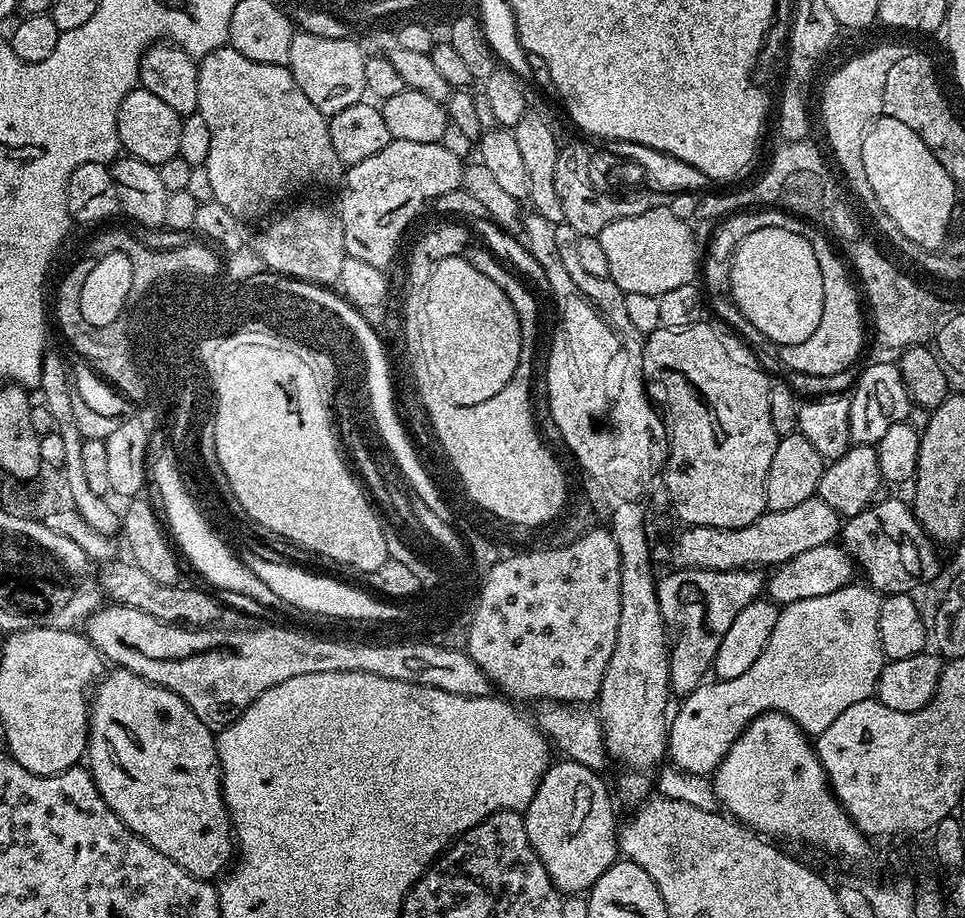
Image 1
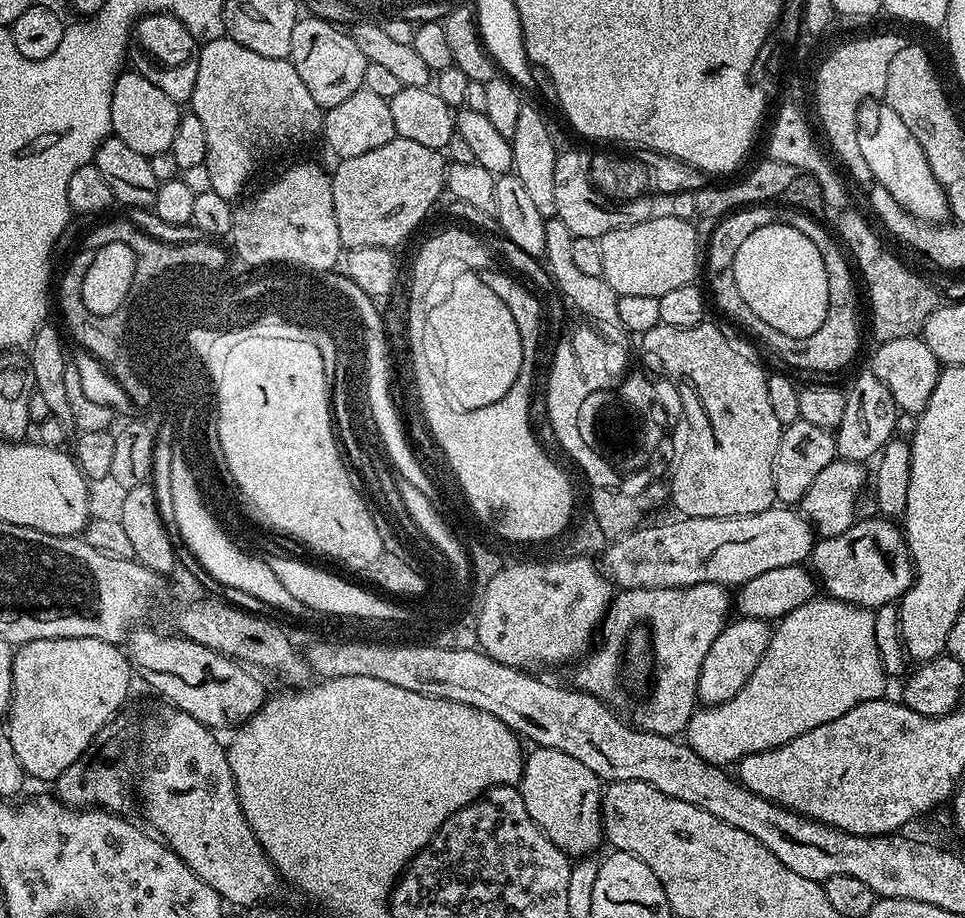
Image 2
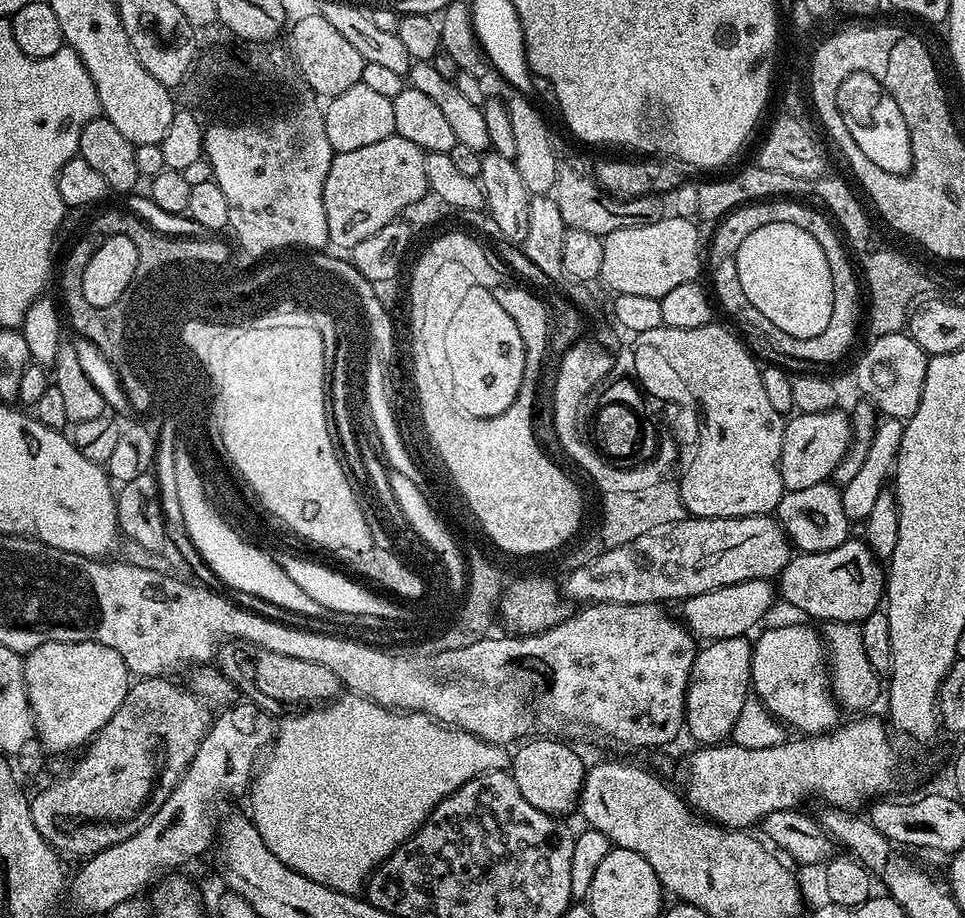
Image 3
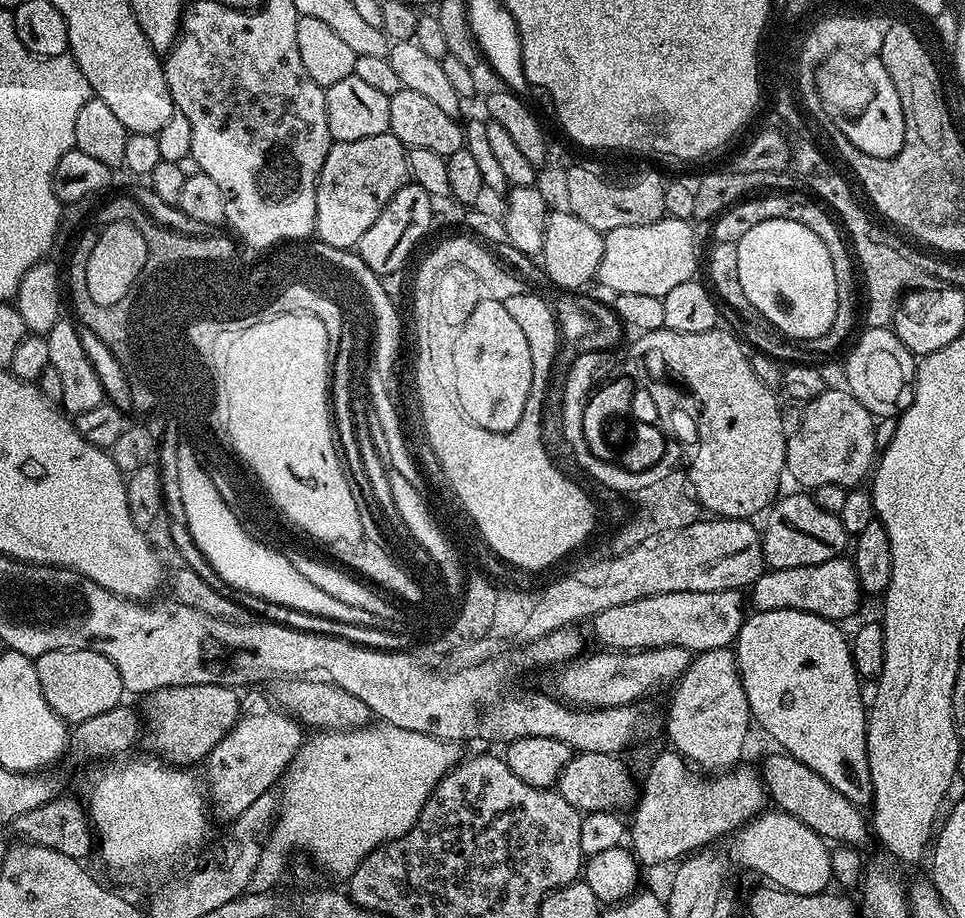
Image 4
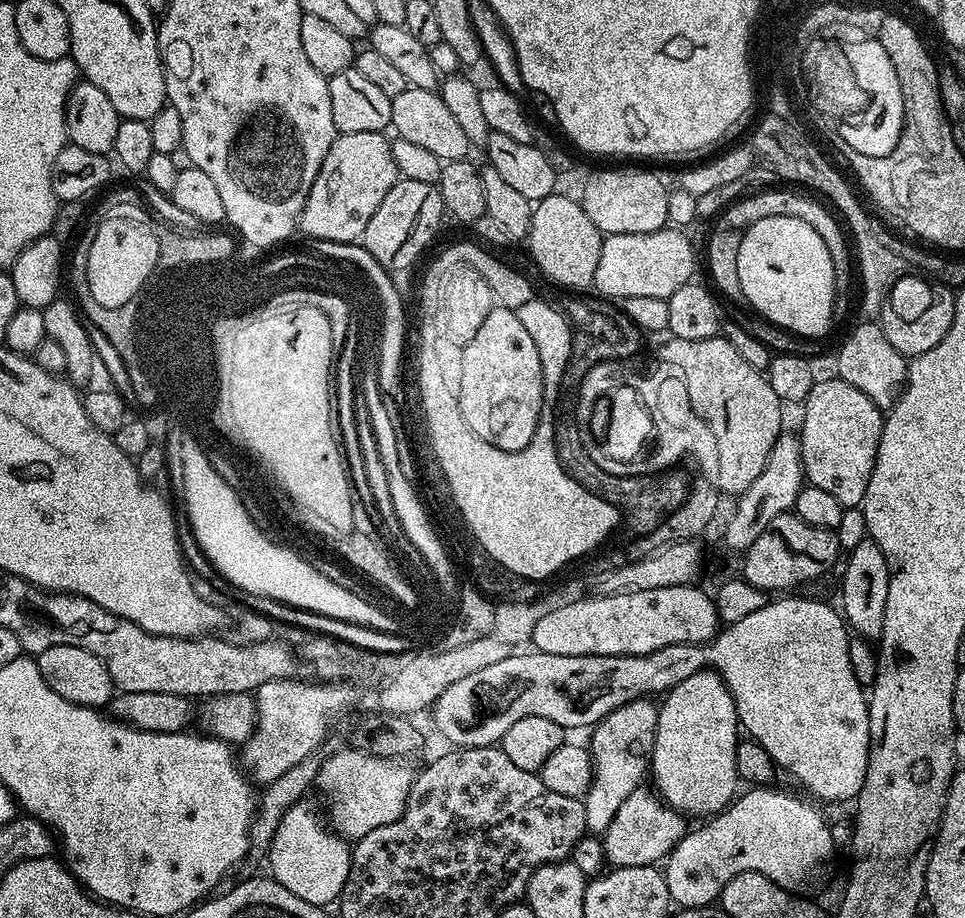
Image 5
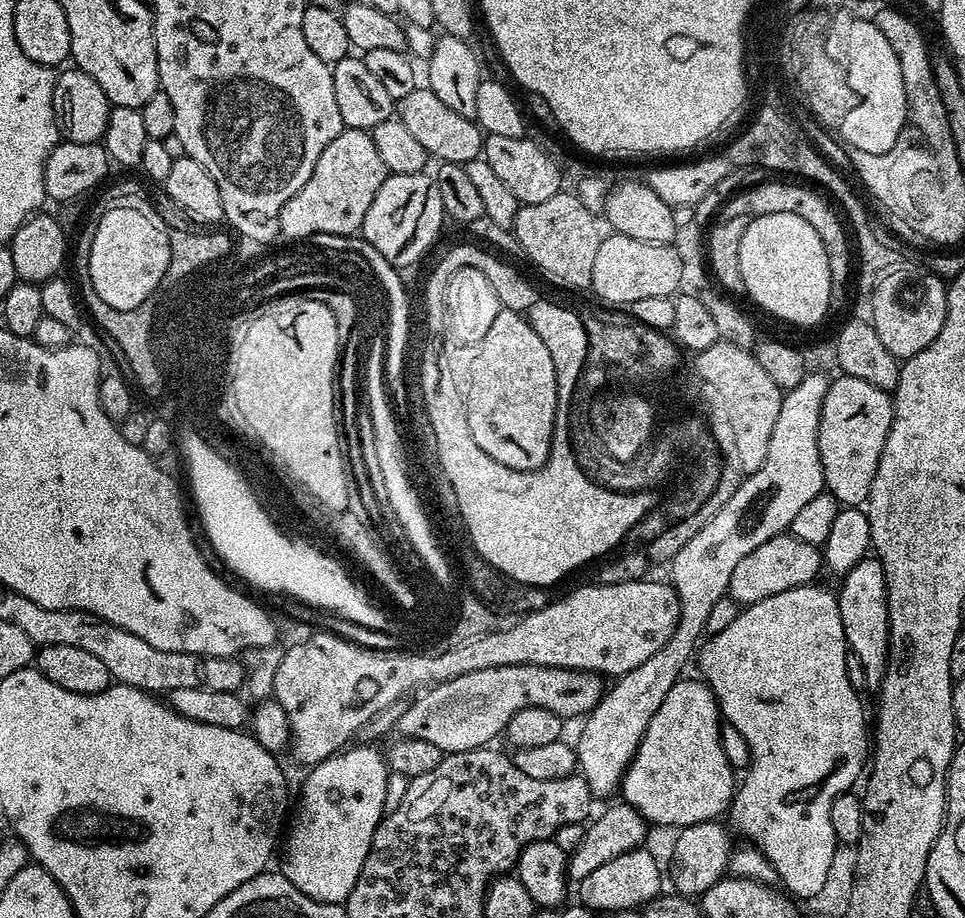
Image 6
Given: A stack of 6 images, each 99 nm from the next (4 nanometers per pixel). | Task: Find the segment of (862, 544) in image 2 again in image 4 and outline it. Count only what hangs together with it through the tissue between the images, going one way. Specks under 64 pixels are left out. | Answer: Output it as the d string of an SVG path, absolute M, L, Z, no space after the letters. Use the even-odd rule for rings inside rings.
M844 556L822 562L818 566L790 566L790 570L768 568L751 584L751 592L750 604L755 611L769 612L789 608L802 610L806 614L818 614L833 622L844 622L847 616L854 615L862 599L856 568L851 559Z

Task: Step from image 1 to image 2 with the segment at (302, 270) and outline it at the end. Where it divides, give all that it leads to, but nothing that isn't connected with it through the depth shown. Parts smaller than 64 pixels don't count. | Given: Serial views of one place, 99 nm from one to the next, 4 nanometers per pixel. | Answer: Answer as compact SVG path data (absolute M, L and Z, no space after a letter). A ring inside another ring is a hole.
M292 164L288 169L285 170L285 172L278 173L277 176L265 186L265 188L258 189L253 196L247 196L248 195L245 195L243 199L241 199L239 203L235 205L234 226L232 227L232 235L230 237L232 248L234 251L236 251L236 256L241 260L242 263L262 264L258 266L291 266L296 270L306 270L302 268L309 268L310 271L308 272L312 274L331 273L333 269L335 269L337 265L341 263L342 245L340 243L340 239L338 238L338 222L334 222L334 194L332 193L332 177L327 167L324 169L319 168L319 166L316 164Z

